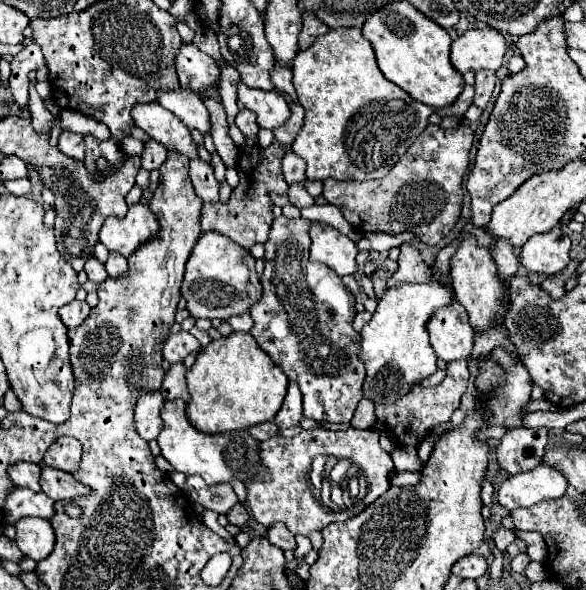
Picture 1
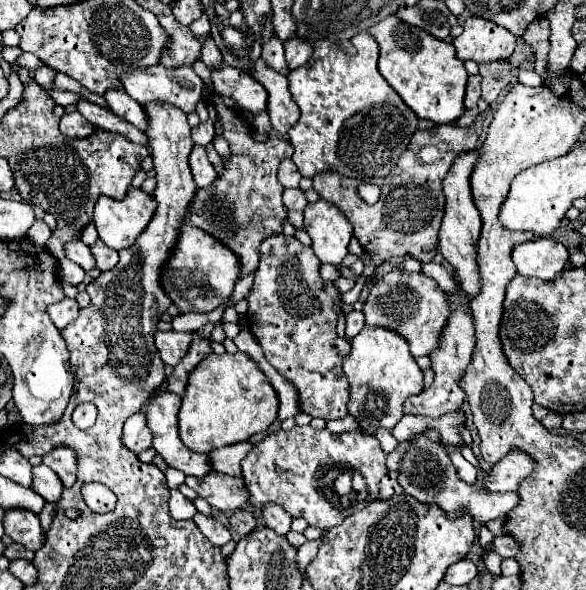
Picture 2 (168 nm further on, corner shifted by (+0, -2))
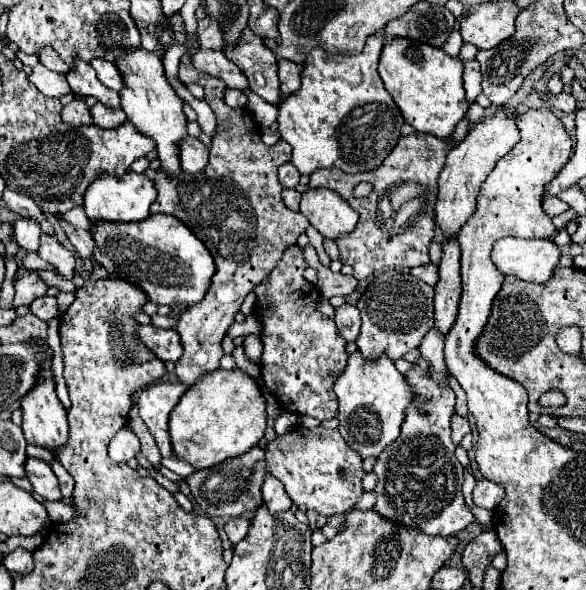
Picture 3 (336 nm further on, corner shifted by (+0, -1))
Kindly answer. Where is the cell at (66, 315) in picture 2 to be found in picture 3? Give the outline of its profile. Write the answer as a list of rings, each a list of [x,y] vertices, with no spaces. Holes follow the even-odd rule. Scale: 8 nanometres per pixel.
[[[41,296],[41,298],[37,298],[37,300],[31,302],[29,308],[31,308],[31,312],[35,316],[39,316],[41,320],[47,320],[47,322],[61,316],[59,306],[57,306],[57,298],[53,298],[53,296]]]

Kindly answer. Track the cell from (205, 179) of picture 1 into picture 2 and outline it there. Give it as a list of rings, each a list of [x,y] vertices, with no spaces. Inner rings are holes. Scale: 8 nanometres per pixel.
[[[195,145],[189,155],[189,167],[191,167],[191,173],[193,173],[197,187],[207,187],[209,183],[213,183],[217,179],[215,167],[209,163],[205,149],[199,145]]]

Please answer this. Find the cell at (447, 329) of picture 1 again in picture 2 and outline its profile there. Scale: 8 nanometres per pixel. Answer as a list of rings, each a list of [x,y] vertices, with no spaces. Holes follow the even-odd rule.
[[[395,269],[383,275],[373,287],[363,305],[365,325],[385,327],[399,333],[407,343],[413,357],[423,357],[437,347],[437,335],[449,319],[449,307],[445,307],[445,293],[439,285],[425,277],[423,273],[407,273],[405,269]]]

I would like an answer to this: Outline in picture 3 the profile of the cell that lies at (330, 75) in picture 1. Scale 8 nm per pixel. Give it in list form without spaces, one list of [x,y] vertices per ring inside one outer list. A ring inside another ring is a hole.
[[[373,34],[357,56],[333,56],[319,46],[309,52],[301,88],[279,104],[277,118],[279,134],[291,144],[291,162],[301,174],[313,174],[317,168],[331,166],[347,174],[377,170],[393,146],[397,146],[405,120],[377,74],[381,48],[381,34]]]

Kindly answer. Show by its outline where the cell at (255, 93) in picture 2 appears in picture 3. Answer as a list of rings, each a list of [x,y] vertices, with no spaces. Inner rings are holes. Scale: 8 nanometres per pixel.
[[[197,50],[191,64],[205,74],[221,78],[227,84],[227,88],[241,90],[241,92],[249,90],[247,78],[241,74],[241,70],[233,62],[229,62],[223,50]]]

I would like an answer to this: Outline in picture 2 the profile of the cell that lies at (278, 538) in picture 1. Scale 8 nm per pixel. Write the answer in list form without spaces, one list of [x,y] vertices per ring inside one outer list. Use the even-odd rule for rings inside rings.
[[[267,503],[263,507],[263,519],[265,519],[265,525],[269,529],[273,529],[275,533],[279,535],[287,535],[289,533],[289,527],[291,527],[291,515],[277,503]]]

